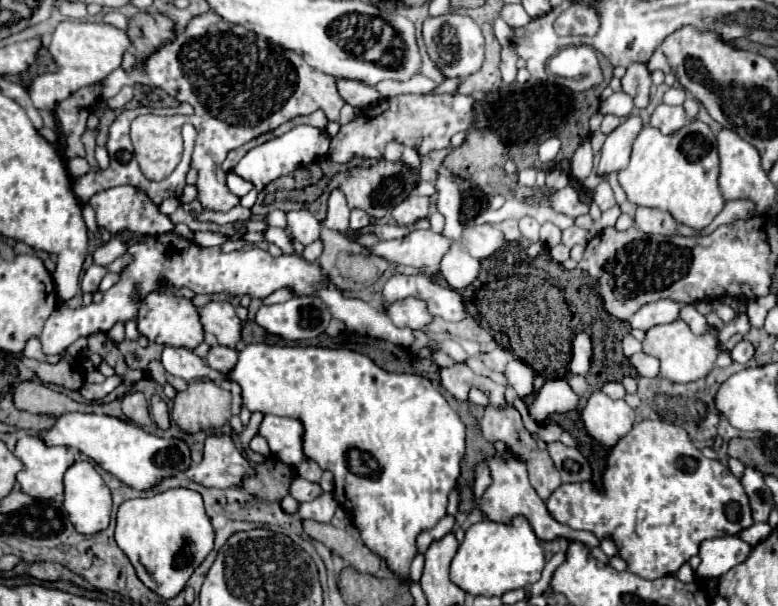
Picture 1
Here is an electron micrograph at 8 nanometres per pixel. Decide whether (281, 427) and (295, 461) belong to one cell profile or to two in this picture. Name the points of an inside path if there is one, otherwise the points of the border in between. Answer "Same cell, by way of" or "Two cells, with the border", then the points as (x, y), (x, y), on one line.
Same cell, by way of (294, 448)

